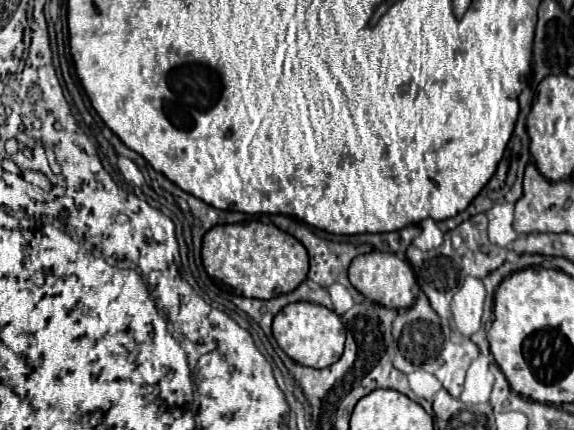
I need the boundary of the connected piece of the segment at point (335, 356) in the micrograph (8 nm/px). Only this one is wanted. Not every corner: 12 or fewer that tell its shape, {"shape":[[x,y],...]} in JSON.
{"shape":[[309,302],[285,306],[273,336],[291,360],[317,370],[343,356],[345,326]]}

